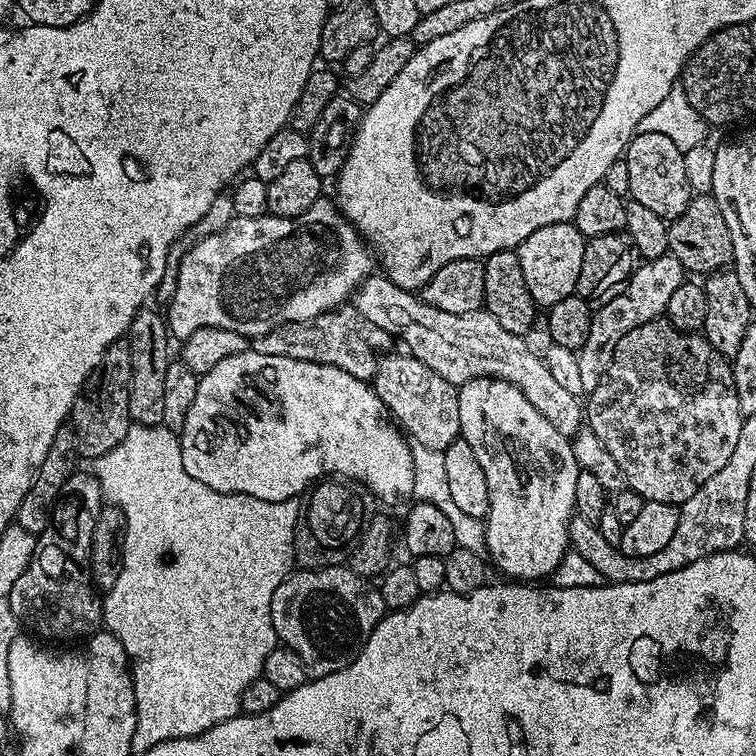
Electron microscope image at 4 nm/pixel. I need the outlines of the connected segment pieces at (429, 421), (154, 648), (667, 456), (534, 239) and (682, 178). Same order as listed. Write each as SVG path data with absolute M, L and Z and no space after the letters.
M351 306L335 308L306 322L284 324L270 334L255 337L250 348L258 354L274 354L302 362L338 366L338 370L354 374L354 378L366 382L376 391L391 419L398 422L399 427L415 443L430 446L430 450L443 452L460 436L457 385L446 382L442 374L434 374L430 366L401 350L397 341L386 334L386 330L362 318L362 314L358 314Z
M132 424L126 438L122 438L122 442L114 446L114 450L95 457L91 464L90 471L100 483L105 501L111 507L118 508L124 515L126 529L123 550L124 568L120 572L118 582L114 582L114 586L107 589L103 597L103 627L115 634L128 655L136 699L136 725L132 750L133 753L143 754L146 750L150 750L150 746L158 746L158 742L197 736L230 718L241 715L242 690L246 690L250 682L261 679L266 654L270 654L270 650L278 647L276 631L272 625L272 599L274 590L278 590L278 586L294 568L293 544L300 501L294 499L266 502L262 498L254 498L241 492L219 492L210 490L210 486L202 486L202 482L198 482L198 478L190 478L190 474L186 474L186 466L182 466L179 435L173 429L163 426L151 428L145 424Z
M666 318L651 320L642 326L634 326L634 330L630 330L630 334L622 334L622 338L616 344L616 349L612 351L610 366L606 366L598 386L587 397L587 400L587 427L592 429L606 450L610 452L611 457L618 462L619 469L625 475L627 487L633 488L646 502L653 500L677 506L686 503L703 484L710 482L710 478L714 478L714 474L718 474L718 470L722 470L722 466L726 466L730 454L734 454L734 445L738 443L738 434L742 434L742 426L744 425L744 417L740 415L740 407L738 406L738 390L734 386L734 374L729 357L714 350L710 346L710 342L704 339L700 332L678 330Z
M575 223L551 224L542 226L542 230L534 230L530 238L520 243L515 249L518 262L522 262L522 275L526 277L526 290L530 290L530 298L541 309L547 310L554 302L562 302L562 298L573 295L578 286L578 274L582 274L582 254L586 237L577 230Z
M637 131L622 158L626 162L629 174L627 195L642 206L647 206L653 214L658 214L663 220L677 220L694 195L690 182L686 182L684 149L674 146L674 142L666 138L666 134Z

